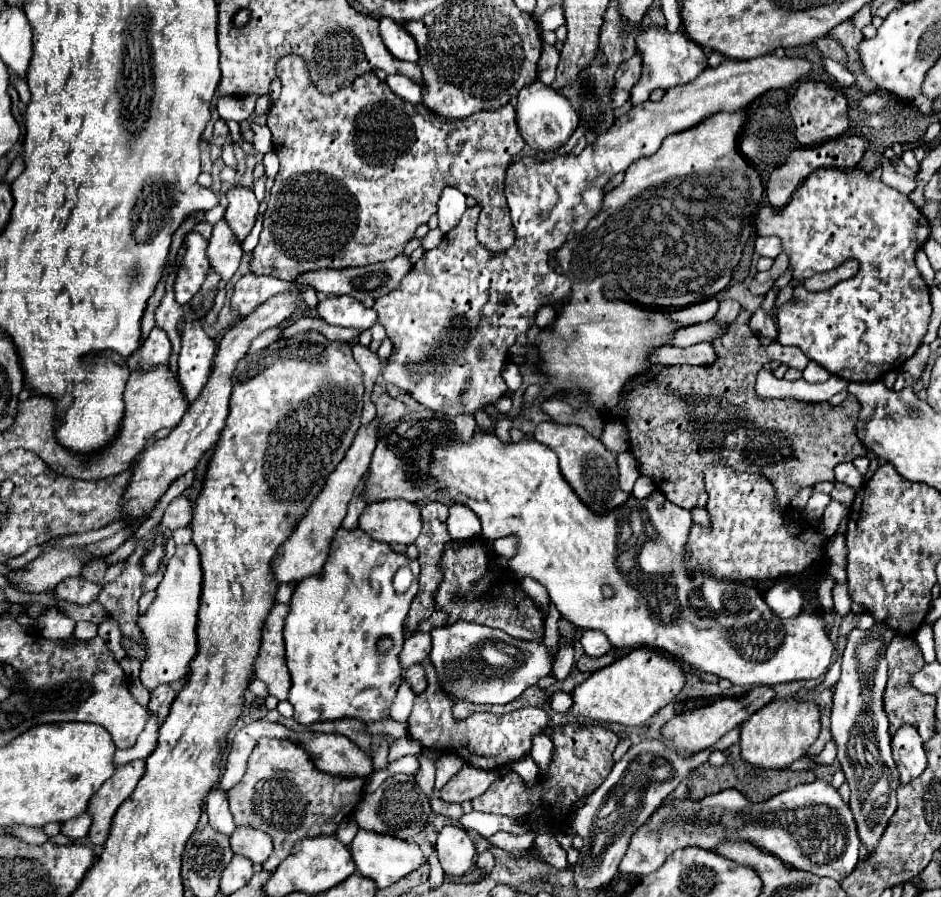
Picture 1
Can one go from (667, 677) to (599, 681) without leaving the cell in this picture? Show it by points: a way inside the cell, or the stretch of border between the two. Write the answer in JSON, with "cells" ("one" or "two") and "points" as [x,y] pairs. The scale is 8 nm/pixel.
{"cells":"one","points":[[649,684]]}

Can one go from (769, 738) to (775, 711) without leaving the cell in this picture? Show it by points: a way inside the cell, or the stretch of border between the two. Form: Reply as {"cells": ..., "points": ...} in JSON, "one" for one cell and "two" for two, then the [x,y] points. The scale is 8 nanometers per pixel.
{"cells":"one","points":[[772,725]]}

